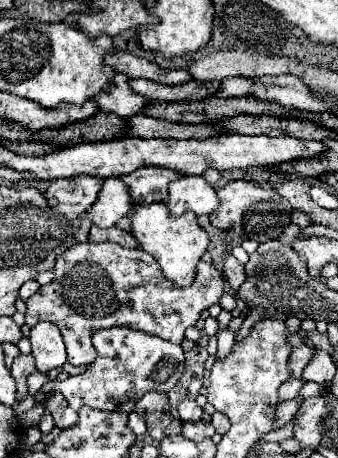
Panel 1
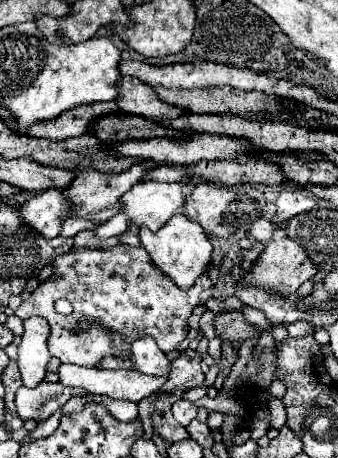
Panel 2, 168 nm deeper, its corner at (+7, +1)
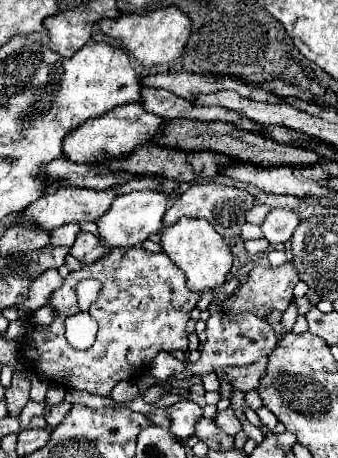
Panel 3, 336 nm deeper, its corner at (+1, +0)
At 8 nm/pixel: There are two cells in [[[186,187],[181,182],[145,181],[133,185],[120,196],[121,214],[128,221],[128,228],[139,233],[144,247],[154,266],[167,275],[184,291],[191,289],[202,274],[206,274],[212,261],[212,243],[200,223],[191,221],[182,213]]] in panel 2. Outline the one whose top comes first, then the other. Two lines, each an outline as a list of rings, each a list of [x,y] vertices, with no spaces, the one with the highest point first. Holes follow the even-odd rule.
[[[141,180],[120,196],[121,214],[127,219],[128,228],[139,231],[141,227],[146,227],[149,231],[156,232],[176,213],[182,213],[186,192],[187,189],[181,182]]]
[[[176,214],[158,231],[141,227],[138,231],[141,247],[144,247],[154,266],[167,275],[184,291],[191,289],[202,274],[206,274],[212,261],[212,243],[200,223],[191,221],[185,215]]]

